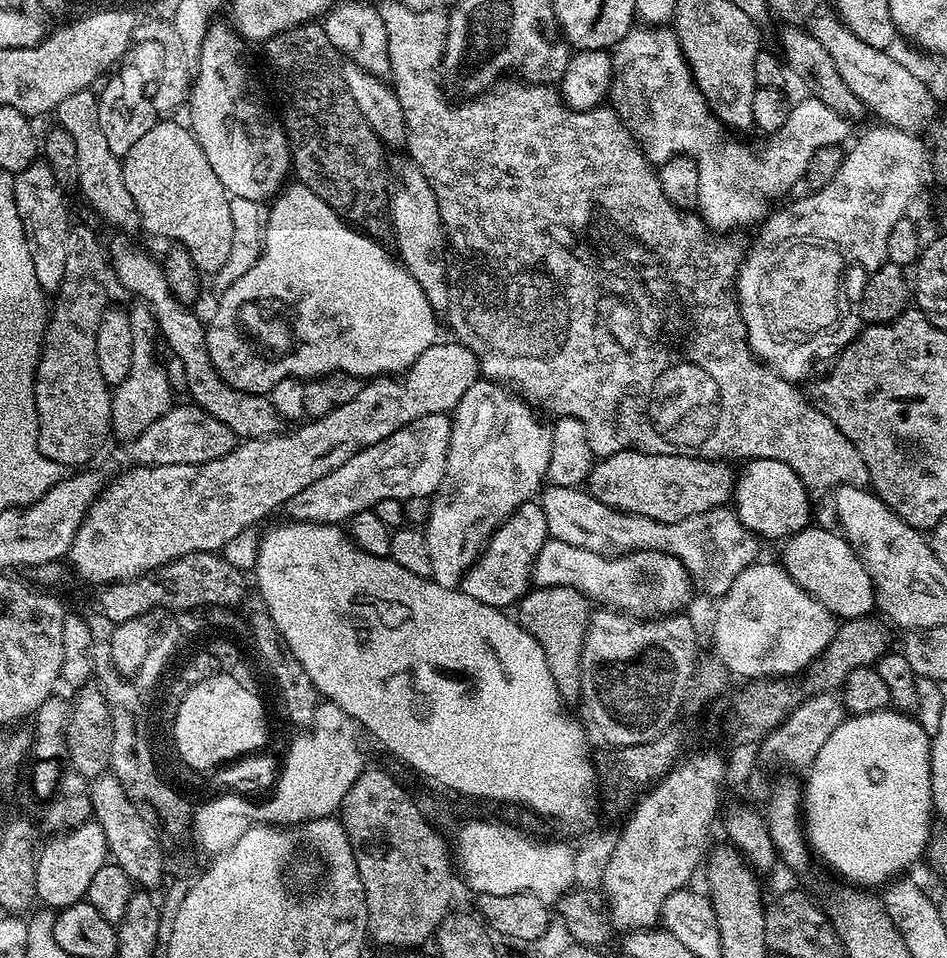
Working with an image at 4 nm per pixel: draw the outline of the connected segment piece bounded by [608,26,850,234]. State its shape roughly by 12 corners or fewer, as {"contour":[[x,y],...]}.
{"contour":[[675,31],[610,52],[610,107],[652,166],[688,156],[698,212],[759,225],[850,121],[795,101],[755,156],[700,93]]}

